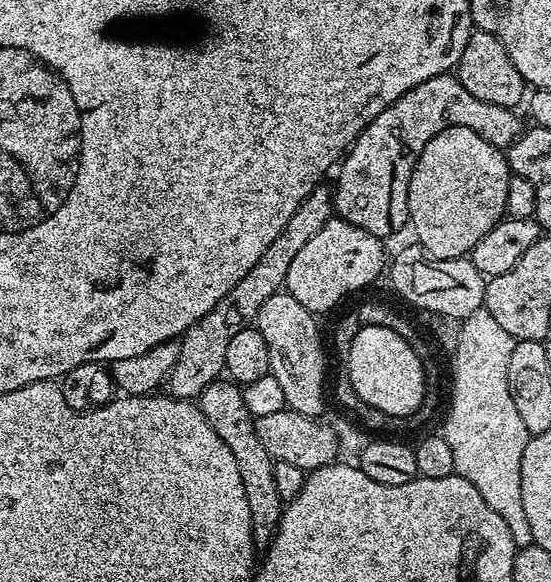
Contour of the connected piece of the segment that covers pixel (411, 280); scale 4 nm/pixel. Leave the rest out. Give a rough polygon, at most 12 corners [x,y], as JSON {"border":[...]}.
{"border":[[391,256],[405,304],[463,321],[484,306],[471,258]]}

